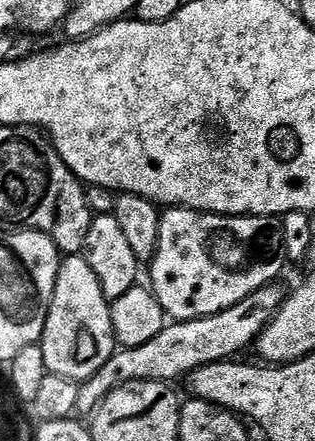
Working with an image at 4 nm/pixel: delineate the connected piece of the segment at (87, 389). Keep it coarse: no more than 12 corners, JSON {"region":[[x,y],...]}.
{"region":[[288,287],[259,288],[233,308],[172,321],[141,348],[116,349],[79,383],[94,415],[130,382],[174,383],[234,359],[258,339]]}

